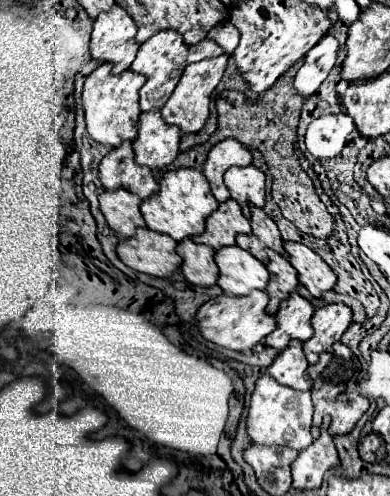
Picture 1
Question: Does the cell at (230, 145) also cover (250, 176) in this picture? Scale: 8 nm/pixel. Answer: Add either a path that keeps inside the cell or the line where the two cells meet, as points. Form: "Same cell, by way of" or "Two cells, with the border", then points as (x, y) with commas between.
Two cells, with the border (231, 197), (230, 191), (228, 190), (228, 187), (226, 186), (226, 183), (223, 179), (224, 174), (232, 166), (246, 167), (253, 165)

